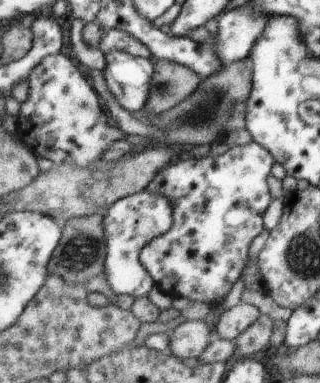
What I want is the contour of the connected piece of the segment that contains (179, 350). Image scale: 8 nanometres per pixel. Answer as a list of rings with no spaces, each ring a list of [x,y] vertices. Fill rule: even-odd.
[[[204,319],[183,321],[169,332],[168,350],[177,358],[198,358],[209,344],[211,330]]]

